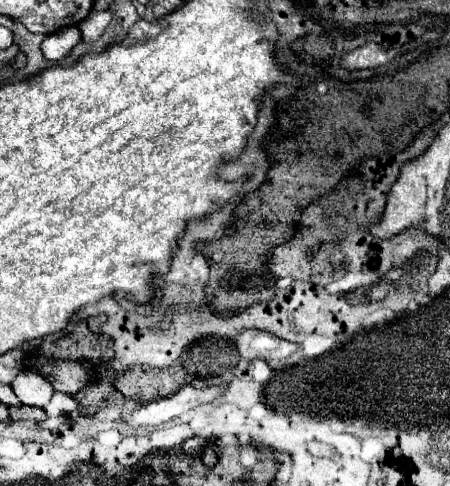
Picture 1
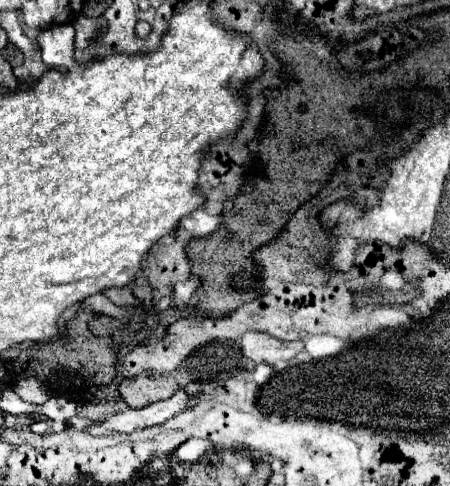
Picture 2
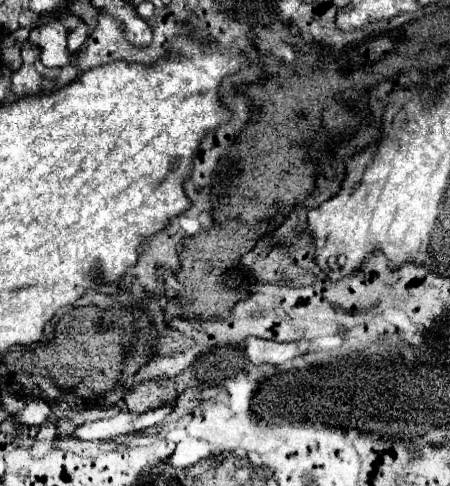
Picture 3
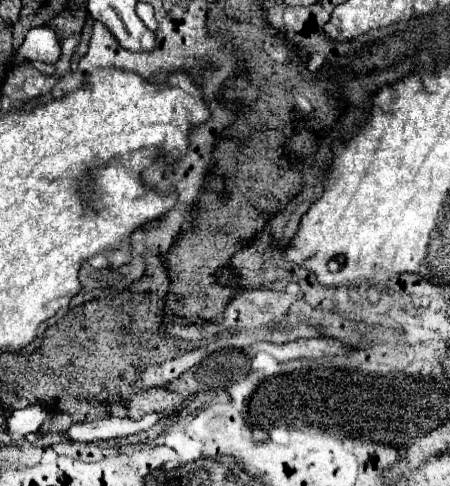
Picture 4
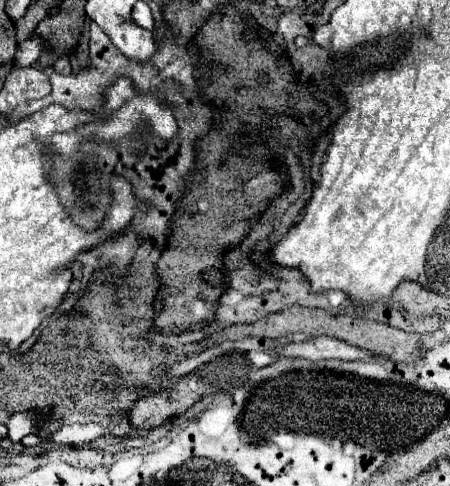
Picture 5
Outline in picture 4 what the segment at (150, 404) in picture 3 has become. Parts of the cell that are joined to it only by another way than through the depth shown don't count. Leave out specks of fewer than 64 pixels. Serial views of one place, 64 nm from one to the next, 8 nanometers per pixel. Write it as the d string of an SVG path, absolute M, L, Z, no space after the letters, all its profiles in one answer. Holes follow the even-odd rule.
M184 374L166 386L150 388L146 392L136 394L128 404L128 416L132 420L140 420L142 416L152 414L152 412L170 416L184 406L184 402L190 398L190 394L192 394L190 392L190 374Z

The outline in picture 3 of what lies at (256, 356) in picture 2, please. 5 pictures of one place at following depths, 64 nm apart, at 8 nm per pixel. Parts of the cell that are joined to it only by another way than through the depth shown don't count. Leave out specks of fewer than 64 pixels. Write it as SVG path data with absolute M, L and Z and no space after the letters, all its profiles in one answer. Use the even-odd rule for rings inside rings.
M248 338L246 340L246 354L254 364L282 364L288 360L294 360L296 356L302 356L310 350L310 340L298 340L298 342L274 342L274 340L262 340L262 338Z

